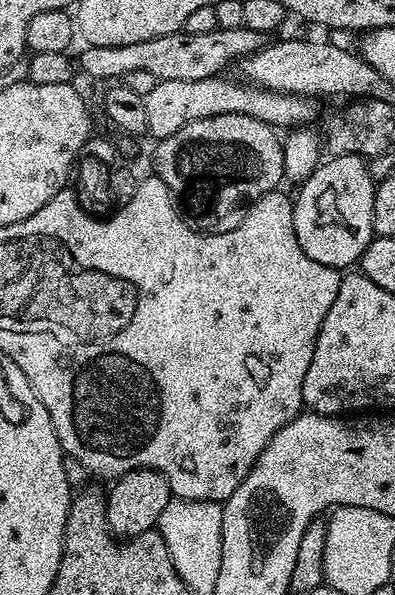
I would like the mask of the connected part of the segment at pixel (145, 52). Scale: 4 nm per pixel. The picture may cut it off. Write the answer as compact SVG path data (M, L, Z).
M217 27L208 34L192 34L185 30L176 34L164 34L164 38L152 38L148 42L136 42L132 46L108 46L107 48L85 49L82 68L98 80L125 78L133 71L148 71L157 81L194 82L223 73L228 64L237 65L239 61L264 47L263 33L256 30L222 29Z

